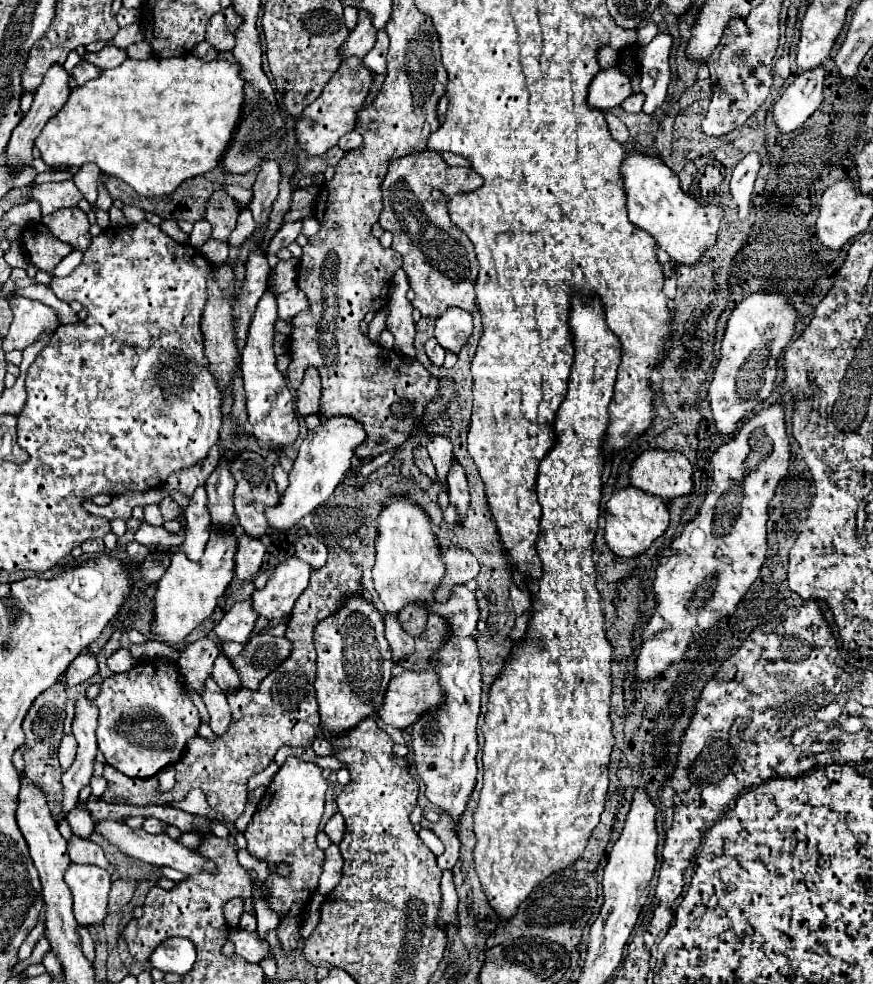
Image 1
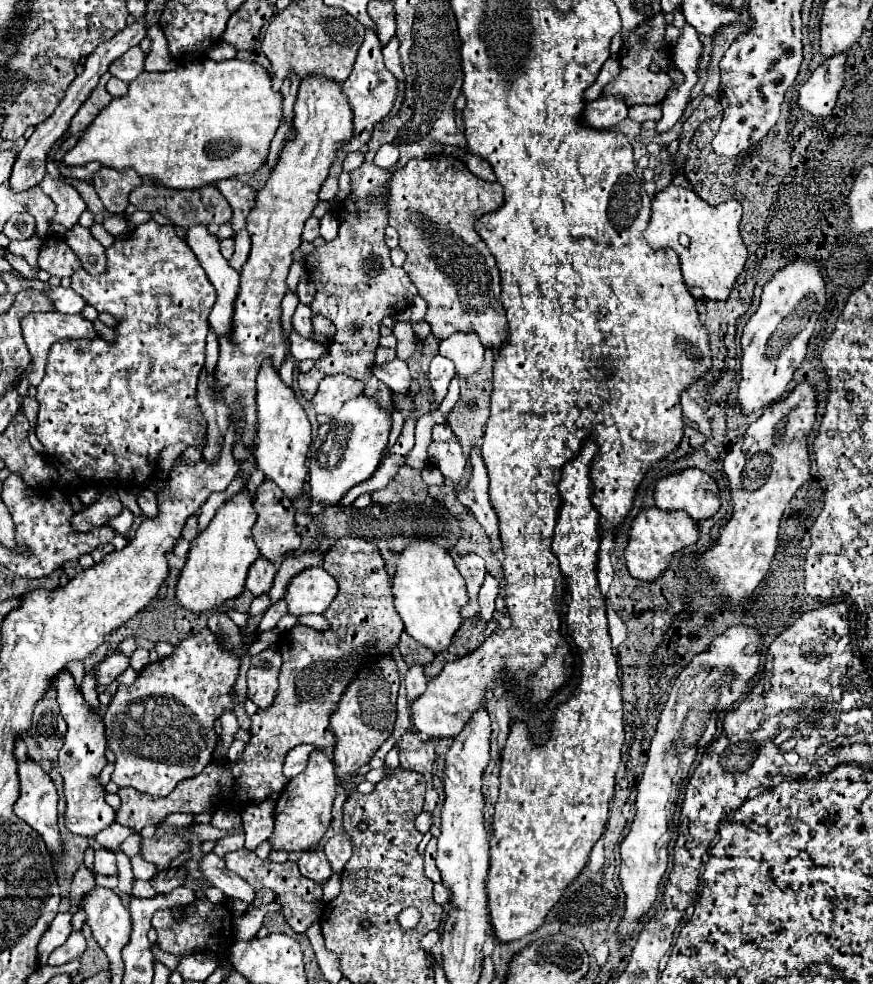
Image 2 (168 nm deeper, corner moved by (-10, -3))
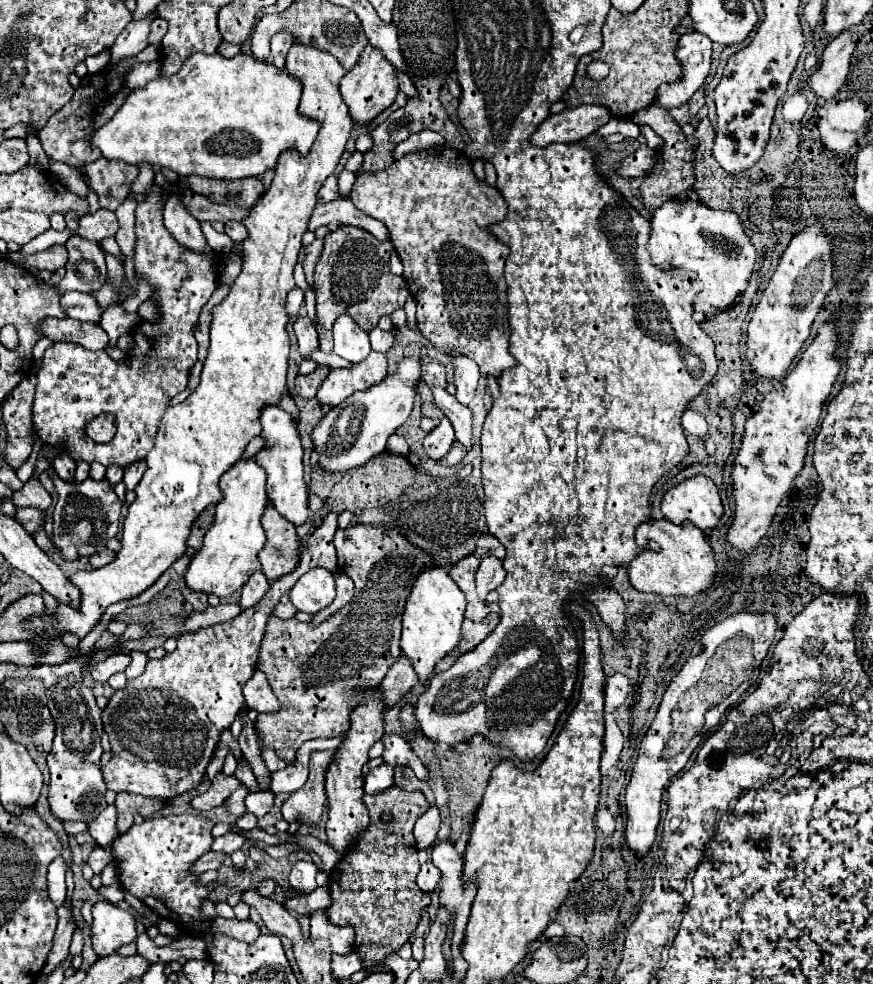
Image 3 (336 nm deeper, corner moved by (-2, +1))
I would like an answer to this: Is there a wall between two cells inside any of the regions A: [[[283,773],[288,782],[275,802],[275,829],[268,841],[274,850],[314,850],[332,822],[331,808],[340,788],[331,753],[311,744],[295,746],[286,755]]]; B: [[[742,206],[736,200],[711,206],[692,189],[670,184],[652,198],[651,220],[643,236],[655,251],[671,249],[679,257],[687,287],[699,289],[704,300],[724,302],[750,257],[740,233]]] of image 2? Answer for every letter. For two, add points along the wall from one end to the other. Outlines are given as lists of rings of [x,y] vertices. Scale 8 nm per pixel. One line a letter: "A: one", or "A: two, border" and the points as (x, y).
A: two, border (316, 748), (307, 758), (303, 770), (288, 780)
B: one

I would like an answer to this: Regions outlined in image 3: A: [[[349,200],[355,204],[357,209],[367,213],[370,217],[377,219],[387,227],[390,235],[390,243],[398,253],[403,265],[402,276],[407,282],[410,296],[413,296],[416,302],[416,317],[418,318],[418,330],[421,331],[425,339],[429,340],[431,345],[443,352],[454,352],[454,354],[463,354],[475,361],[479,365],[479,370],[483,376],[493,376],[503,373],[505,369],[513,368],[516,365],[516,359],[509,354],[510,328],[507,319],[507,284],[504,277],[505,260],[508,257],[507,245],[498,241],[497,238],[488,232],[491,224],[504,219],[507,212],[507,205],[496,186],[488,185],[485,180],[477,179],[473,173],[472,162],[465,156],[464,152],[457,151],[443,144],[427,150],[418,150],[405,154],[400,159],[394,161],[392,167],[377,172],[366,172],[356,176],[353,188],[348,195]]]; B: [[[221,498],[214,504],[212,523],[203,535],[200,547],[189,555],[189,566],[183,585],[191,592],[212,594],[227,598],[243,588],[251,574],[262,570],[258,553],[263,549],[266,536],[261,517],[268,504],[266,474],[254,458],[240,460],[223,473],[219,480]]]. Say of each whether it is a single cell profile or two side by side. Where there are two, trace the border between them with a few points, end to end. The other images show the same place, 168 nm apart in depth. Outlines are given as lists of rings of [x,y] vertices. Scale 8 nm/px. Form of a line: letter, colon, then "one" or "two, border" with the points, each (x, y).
A: one
B: one

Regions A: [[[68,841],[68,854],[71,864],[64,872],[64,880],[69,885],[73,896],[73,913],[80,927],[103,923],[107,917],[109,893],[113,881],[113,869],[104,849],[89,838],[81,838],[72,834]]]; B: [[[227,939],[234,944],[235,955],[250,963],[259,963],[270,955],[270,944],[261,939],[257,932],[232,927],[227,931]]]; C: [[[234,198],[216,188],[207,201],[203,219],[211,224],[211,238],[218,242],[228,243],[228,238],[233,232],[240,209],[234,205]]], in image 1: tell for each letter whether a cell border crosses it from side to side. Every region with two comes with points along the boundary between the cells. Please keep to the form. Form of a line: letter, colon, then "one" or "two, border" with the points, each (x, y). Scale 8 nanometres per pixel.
A: two, border (71, 862), (95, 864), (111, 872)
B: one
C: one

